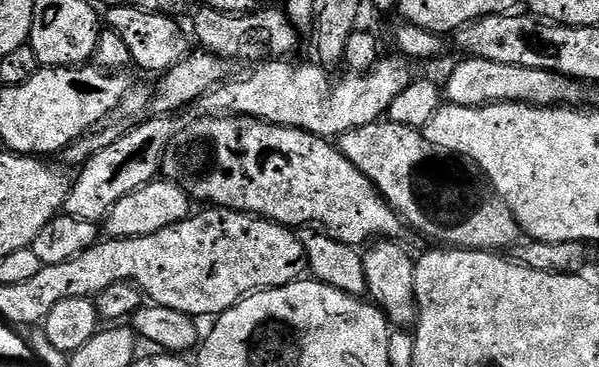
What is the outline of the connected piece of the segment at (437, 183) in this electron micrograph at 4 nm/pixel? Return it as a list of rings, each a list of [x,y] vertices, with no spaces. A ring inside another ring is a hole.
[[[390,122],[370,124],[354,128],[352,132],[344,132],[338,137],[337,147],[345,154],[345,158],[349,158],[349,162],[353,162],[365,174],[365,178],[371,180],[373,186],[377,186],[392,210],[402,218],[404,225],[411,227],[412,224],[423,235],[432,236],[435,242],[496,254],[520,243],[521,229],[514,214],[488,182],[481,166],[477,166],[477,162],[473,162],[468,156],[433,146],[433,142],[423,137],[420,129]]]

